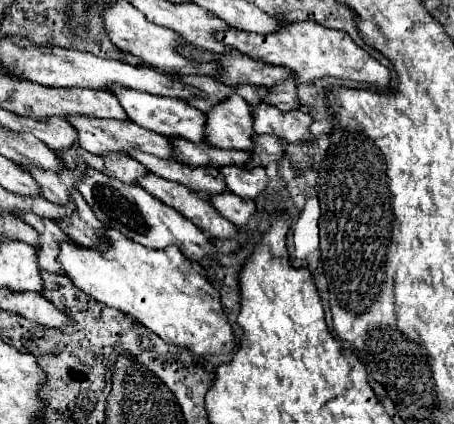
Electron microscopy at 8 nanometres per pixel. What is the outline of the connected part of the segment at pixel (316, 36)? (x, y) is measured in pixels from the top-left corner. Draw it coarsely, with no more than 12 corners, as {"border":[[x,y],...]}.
{"border":[[317,22],[275,34],[227,28],[219,42],[283,66],[295,82],[389,84],[389,70]]}

